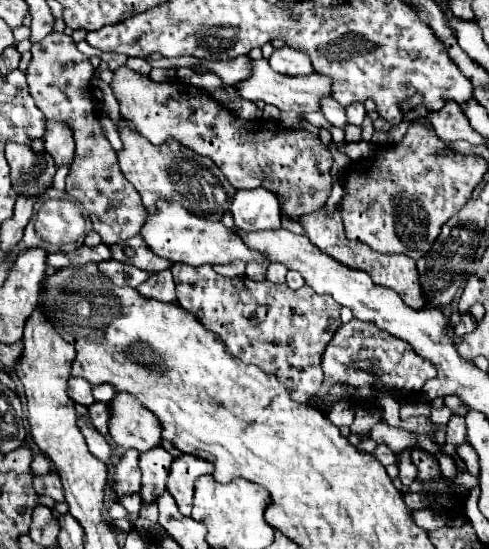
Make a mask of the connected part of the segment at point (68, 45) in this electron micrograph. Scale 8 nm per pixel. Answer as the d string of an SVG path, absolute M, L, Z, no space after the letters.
M50 32L44 40L36 42L30 52L32 60L26 78L36 106L48 120L62 120L64 124L70 124L74 132L76 156L70 174L66 176L66 192L88 210L92 228L102 236L104 244L112 246L136 236L142 230L148 212L138 192L134 192L134 186L122 176L116 152L100 126L100 112L94 108L90 84L95 68L89 58L76 50L72 36L64 32Z

